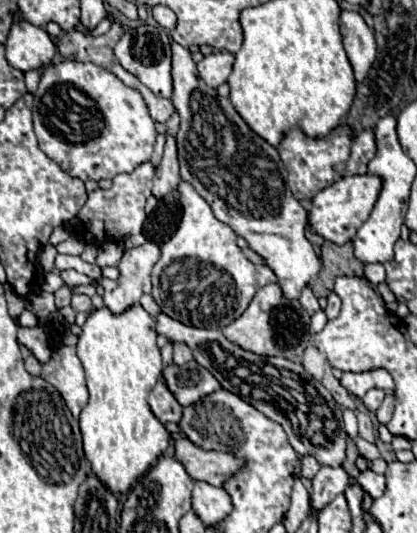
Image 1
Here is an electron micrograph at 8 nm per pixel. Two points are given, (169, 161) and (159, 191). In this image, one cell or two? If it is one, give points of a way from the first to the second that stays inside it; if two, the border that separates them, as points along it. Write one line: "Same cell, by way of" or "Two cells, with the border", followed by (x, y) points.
Same cell, by way of (165, 176)

